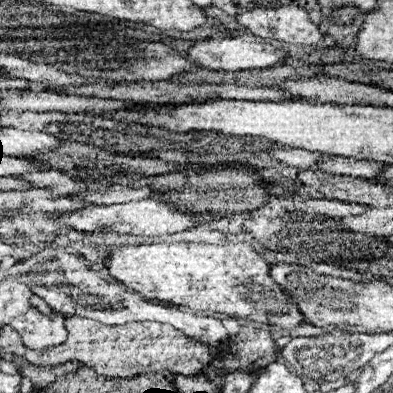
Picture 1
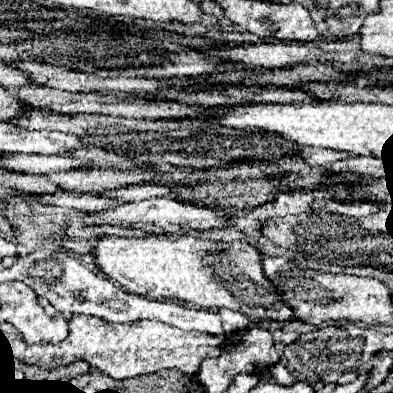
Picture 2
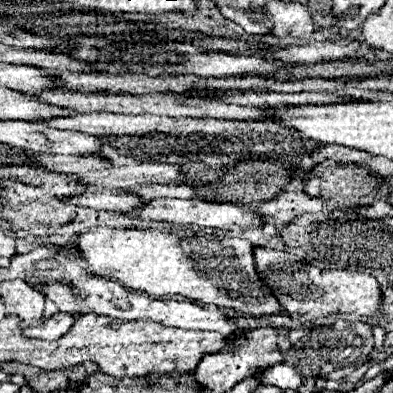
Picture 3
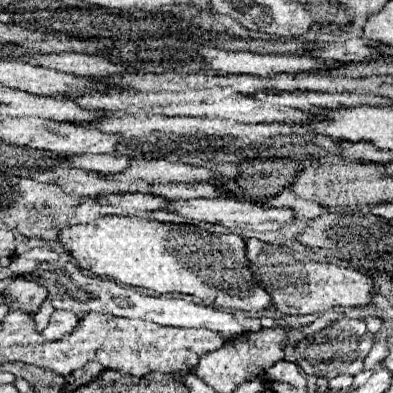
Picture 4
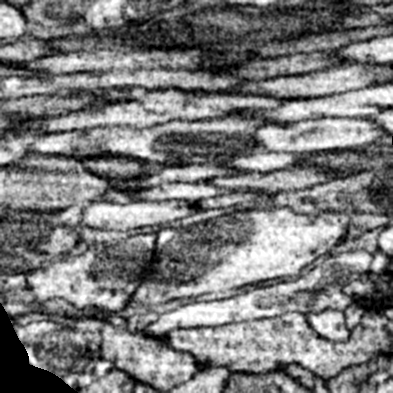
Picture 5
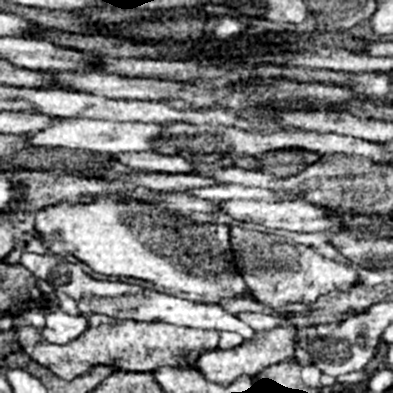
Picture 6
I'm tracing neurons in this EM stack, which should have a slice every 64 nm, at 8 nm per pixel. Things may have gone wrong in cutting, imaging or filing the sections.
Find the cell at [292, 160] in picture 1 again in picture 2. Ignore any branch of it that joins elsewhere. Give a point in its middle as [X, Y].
[316, 158]

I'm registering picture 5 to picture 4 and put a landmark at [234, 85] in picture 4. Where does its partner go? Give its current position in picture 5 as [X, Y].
[158, 85]

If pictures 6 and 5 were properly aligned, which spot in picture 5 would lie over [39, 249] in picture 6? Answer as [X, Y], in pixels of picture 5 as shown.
[353, 249]

